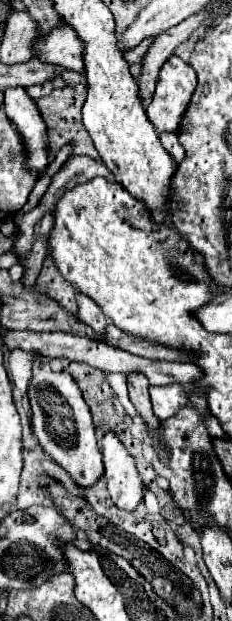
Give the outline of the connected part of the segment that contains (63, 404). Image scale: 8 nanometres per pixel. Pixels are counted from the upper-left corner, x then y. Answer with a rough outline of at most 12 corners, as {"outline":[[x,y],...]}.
{"outline":[[33,363],[31,427],[85,489],[103,475],[87,403],[69,373]]}

